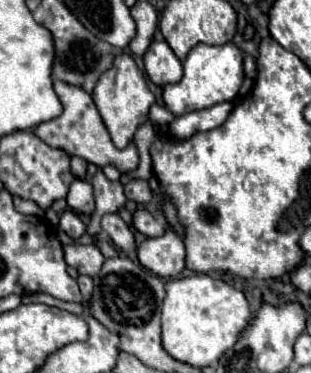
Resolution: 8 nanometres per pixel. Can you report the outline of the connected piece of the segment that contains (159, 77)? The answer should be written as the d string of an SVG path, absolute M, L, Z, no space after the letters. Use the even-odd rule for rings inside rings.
M153 41L153 45L143 55L143 61L145 61L147 77L159 87L177 83L183 75L181 61L165 41Z

